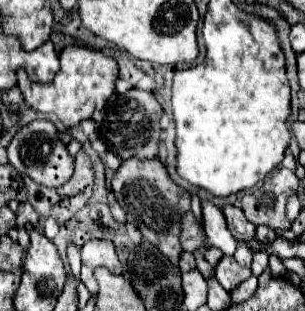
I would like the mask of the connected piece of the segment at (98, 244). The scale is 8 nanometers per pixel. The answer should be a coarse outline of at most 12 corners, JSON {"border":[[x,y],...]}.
{"border":[[87,241],[81,249],[81,279],[97,293],[95,267],[123,273],[111,241]]}

